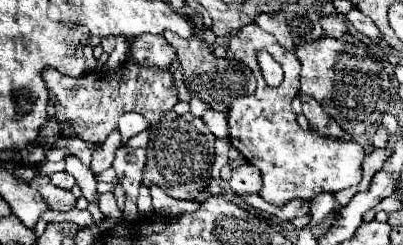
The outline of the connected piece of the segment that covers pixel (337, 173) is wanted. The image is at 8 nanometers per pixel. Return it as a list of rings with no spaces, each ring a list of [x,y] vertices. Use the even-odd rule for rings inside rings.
[[[256,23],[244,25],[231,39],[229,49],[238,63],[250,63],[250,69],[254,75],[258,75],[256,91],[232,101],[228,111],[228,125],[232,145],[262,173],[264,185],[260,197],[264,197],[268,203],[284,205],[294,197],[310,201],[322,191],[336,193],[358,185],[362,181],[362,163],[368,155],[366,149],[352,139],[334,139],[324,137],[316,131],[304,131],[296,121],[296,113],[292,111],[290,101],[300,92],[301,64],[298,57],[292,51],[282,49],[276,39],[270,33],[262,31]],[[260,49],[266,49],[282,65],[282,85],[266,85],[256,59],[256,53]]]

